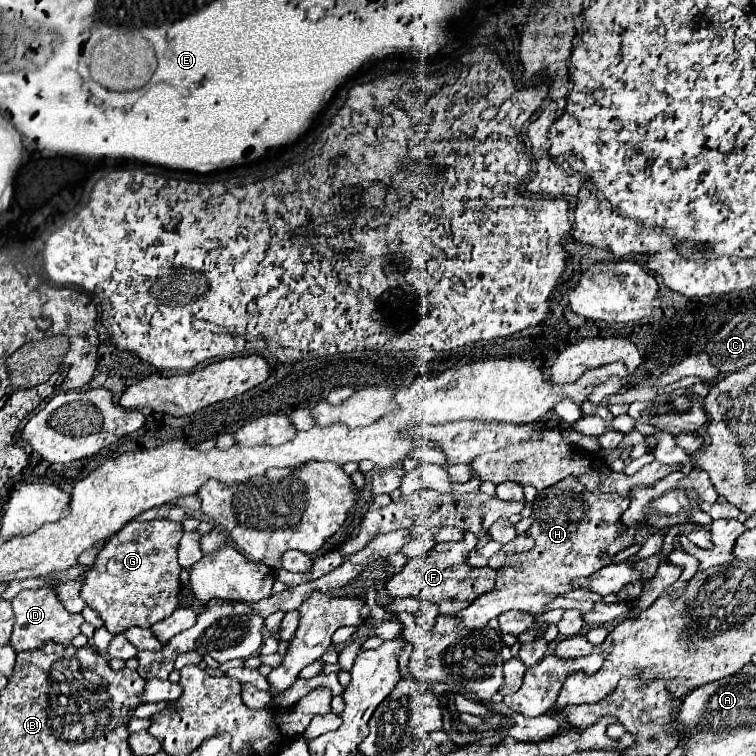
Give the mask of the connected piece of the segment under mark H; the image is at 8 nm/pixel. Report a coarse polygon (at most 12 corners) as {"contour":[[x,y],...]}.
{"contour":[[573,476],[537,492],[535,548],[459,612],[539,614],[633,544],[629,498]]}

